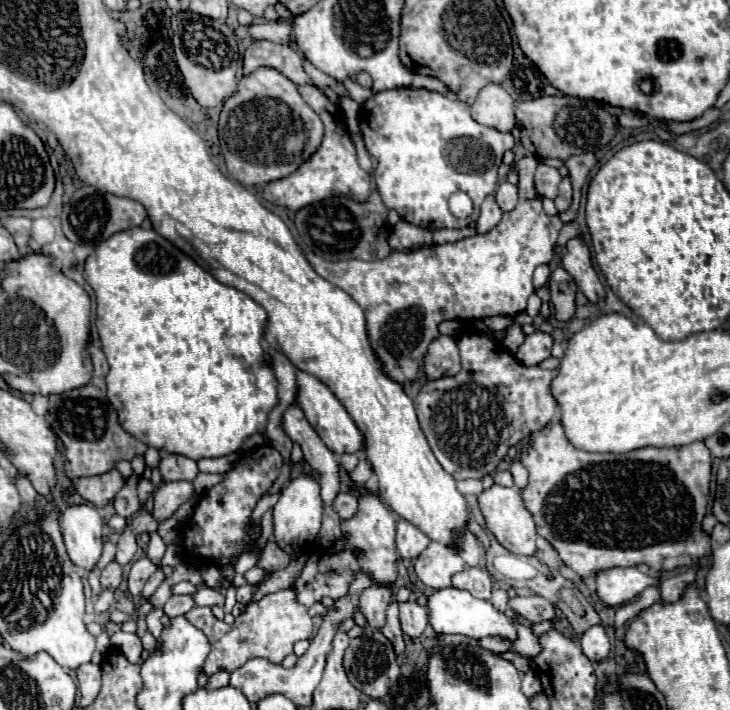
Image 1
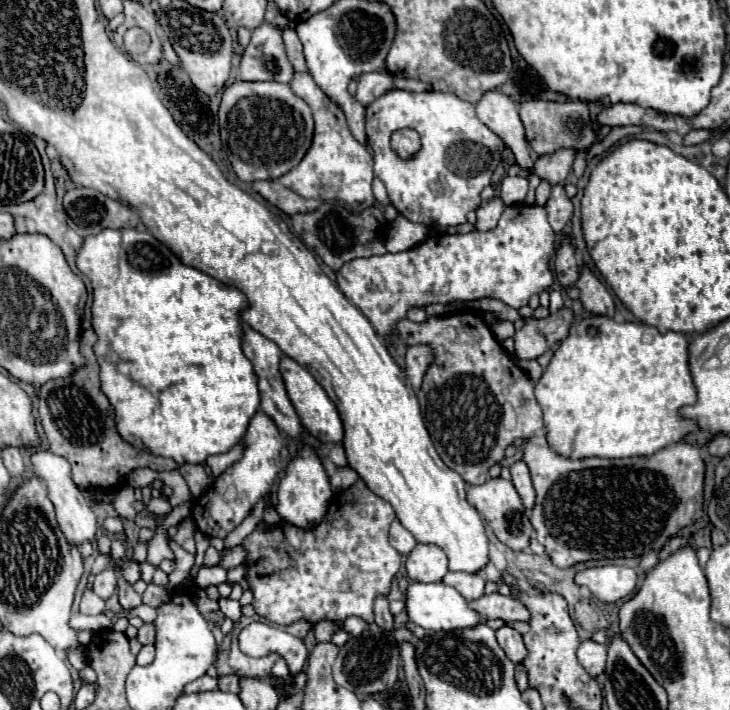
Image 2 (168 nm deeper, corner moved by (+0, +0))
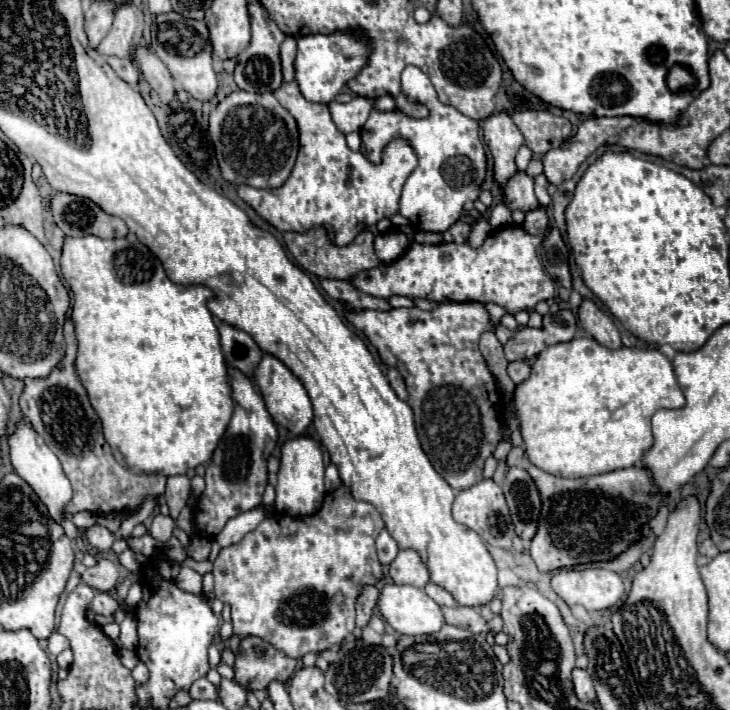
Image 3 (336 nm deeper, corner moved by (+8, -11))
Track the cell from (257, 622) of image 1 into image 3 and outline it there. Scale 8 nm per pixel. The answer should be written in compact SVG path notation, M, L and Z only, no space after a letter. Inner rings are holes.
M246 638L240 642L240 654L236 656L236 680L240 686L246 686L250 690L266 690L270 682L286 682L292 672L296 670L296 660L284 656L276 648L272 648L268 642L262 642L260 638Z

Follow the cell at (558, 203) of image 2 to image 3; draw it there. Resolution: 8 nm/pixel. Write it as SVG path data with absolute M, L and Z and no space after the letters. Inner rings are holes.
M538 208L536 212L528 212L524 222L522 222L524 232L528 234L546 234L548 230L548 216L542 208Z

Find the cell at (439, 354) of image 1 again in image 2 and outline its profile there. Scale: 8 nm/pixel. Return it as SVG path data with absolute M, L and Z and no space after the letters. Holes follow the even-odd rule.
M414 345L406 351L406 375L414 389L420 389L426 369L434 361L434 351L430 345Z

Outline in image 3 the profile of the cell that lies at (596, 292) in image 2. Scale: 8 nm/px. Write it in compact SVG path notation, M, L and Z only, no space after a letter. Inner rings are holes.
M584 300L584 304L578 310L578 320L580 320L580 326L588 332L588 336L592 336L598 344L606 348L622 346L620 332L614 326L612 318L606 312L602 312L592 300Z

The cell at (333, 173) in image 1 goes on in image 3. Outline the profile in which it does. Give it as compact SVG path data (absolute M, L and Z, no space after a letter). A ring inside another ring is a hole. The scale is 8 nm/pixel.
M282 82L274 92L276 100L296 118L300 150L290 178L280 188L260 190L246 184L238 186L238 196L250 204L268 224L280 232L306 232L316 224L332 230L334 244L350 244L364 226L374 226L382 218L398 214L404 180L416 168L416 154L404 140L392 140L382 164L372 164L362 152L348 148L344 134L334 126L328 106L308 102L296 82Z

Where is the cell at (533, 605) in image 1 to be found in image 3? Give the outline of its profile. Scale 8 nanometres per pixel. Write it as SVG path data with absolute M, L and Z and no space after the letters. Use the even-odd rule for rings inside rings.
M456 606L456 608L442 608L444 620L452 626L464 628L472 634L488 634L488 624L480 616L478 608L466 608L466 606Z

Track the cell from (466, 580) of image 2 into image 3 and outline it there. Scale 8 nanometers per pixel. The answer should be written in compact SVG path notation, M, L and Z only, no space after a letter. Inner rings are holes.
M426 584L424 586L424 592L440 606L456 606L456 600L452 600L452 594L450 592L444 592L444 588L436 586L436 584Z

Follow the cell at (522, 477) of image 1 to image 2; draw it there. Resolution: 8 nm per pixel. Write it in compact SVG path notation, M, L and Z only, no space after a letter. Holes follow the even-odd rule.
M516 461L512 467L510 467L510 473L512 473L512 483L524 503L524 507L532 507L534 505L534 487L532 487L532 481L530 481L530 471L526 467L524 461Z

